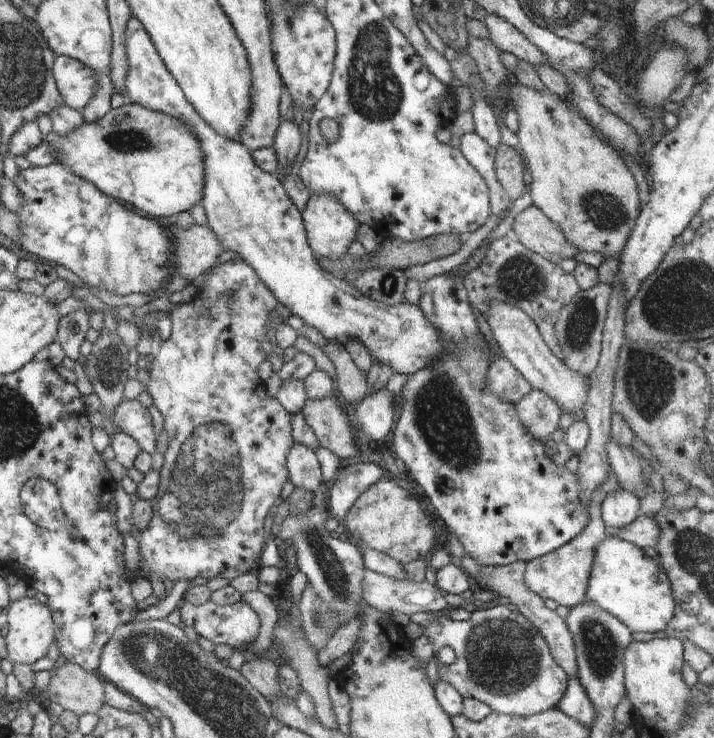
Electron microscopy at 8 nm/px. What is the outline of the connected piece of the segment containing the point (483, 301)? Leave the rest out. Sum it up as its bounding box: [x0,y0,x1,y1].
[463,235,582,359]

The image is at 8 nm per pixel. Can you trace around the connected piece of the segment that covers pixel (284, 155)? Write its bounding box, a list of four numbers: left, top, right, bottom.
[271,118,302,175]

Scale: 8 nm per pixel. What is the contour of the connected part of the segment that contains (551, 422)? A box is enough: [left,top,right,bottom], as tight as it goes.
[515,388,560,442]

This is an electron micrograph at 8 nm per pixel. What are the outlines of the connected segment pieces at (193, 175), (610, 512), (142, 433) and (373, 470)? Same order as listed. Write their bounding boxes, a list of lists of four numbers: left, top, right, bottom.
[[43,102,205,221],[601,489,642,528],[113,398,157,455],[328,463,382,523]]

